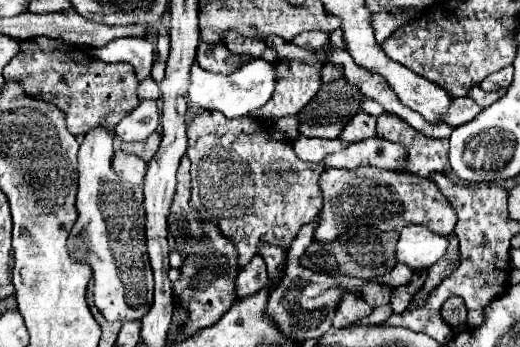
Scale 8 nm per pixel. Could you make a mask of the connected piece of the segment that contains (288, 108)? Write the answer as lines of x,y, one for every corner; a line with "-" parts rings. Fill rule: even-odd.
276,60
278,68
278,88
274,90
272,100
268,100
260,112
254,112
256,118
276,120
284,116
294,116
318,94
320,80
318,68
322,64
302,64
290,60

